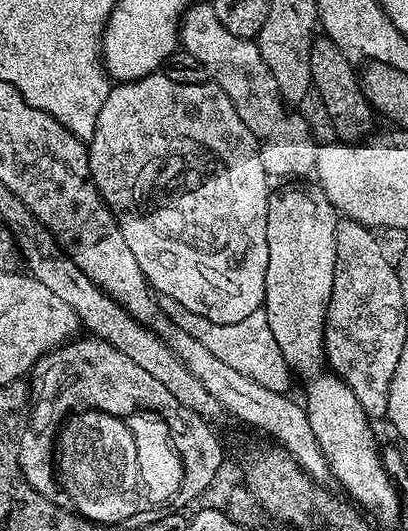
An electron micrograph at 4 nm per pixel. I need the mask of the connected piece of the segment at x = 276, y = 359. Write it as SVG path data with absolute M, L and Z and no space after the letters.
M163 293L155 294L155 301L157 306L160 307L161 313L170 322L180 328L180 331L187 332L192 339L199 340L212 355L216 356L216 359L223 360L228 367L235 368L240 375L255 380L268 391L285 394L290 391L292 370L282 356L276 339L273 338L265 308L252 311L251 315L248 315L245 319L240 319L237 323L220 324L205 319L202 315L197 315L194 311L181 306L176 299L169 298L168 295Z

